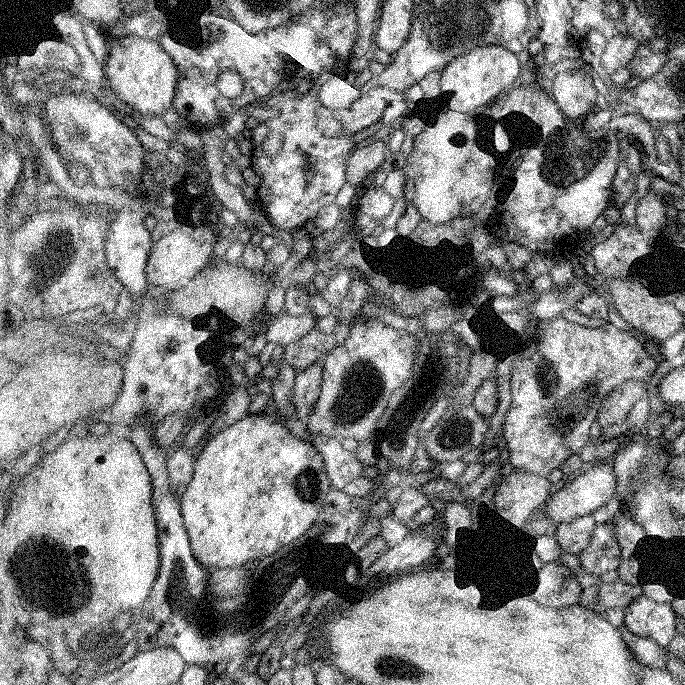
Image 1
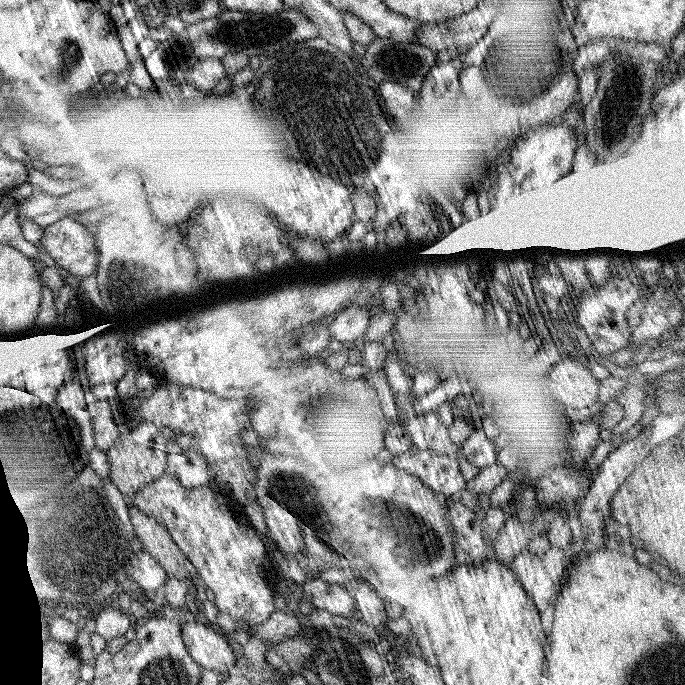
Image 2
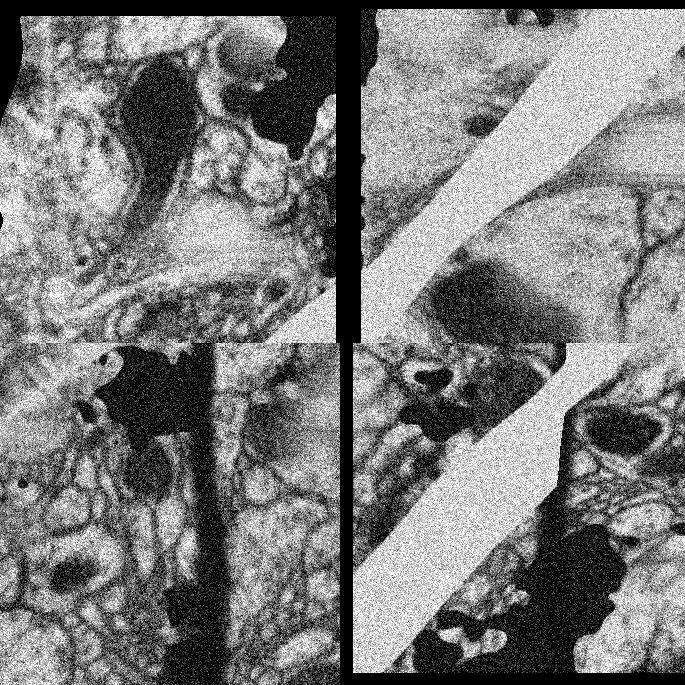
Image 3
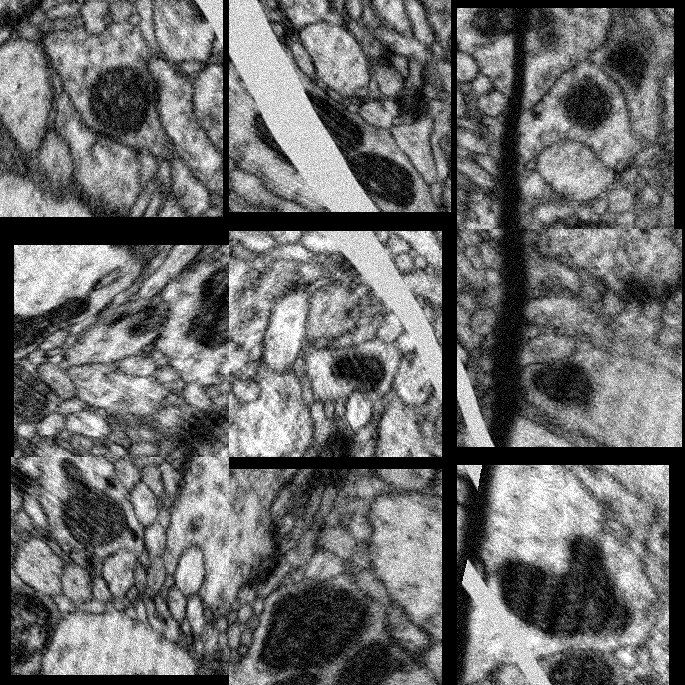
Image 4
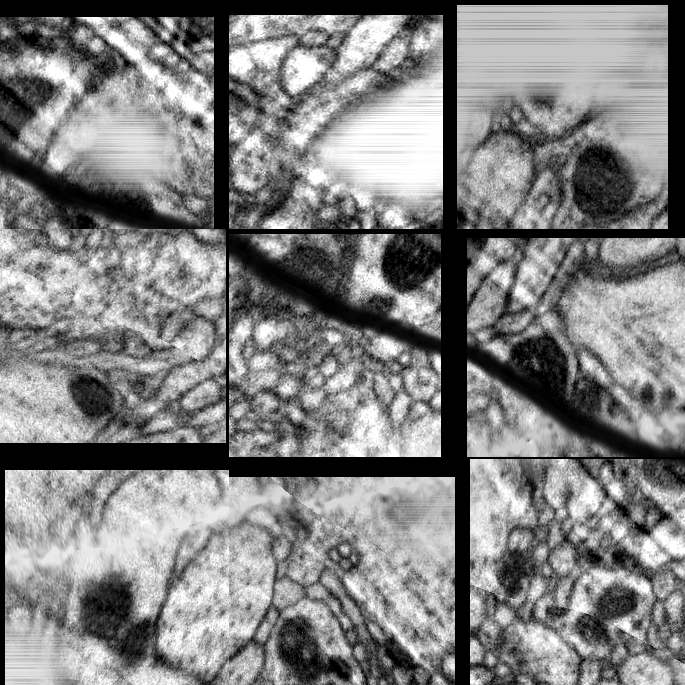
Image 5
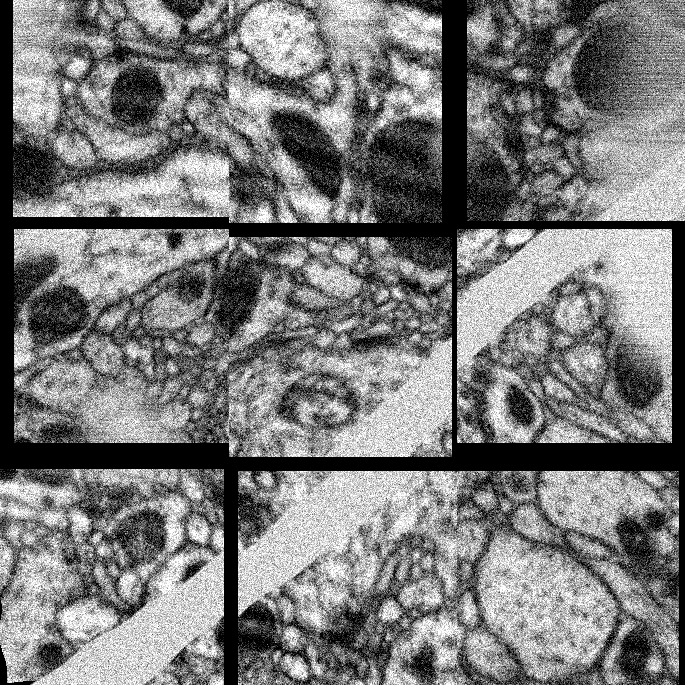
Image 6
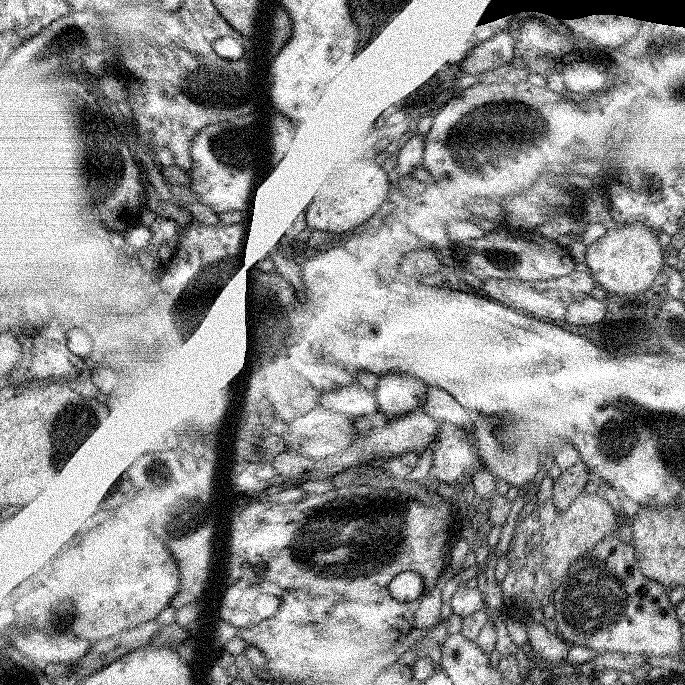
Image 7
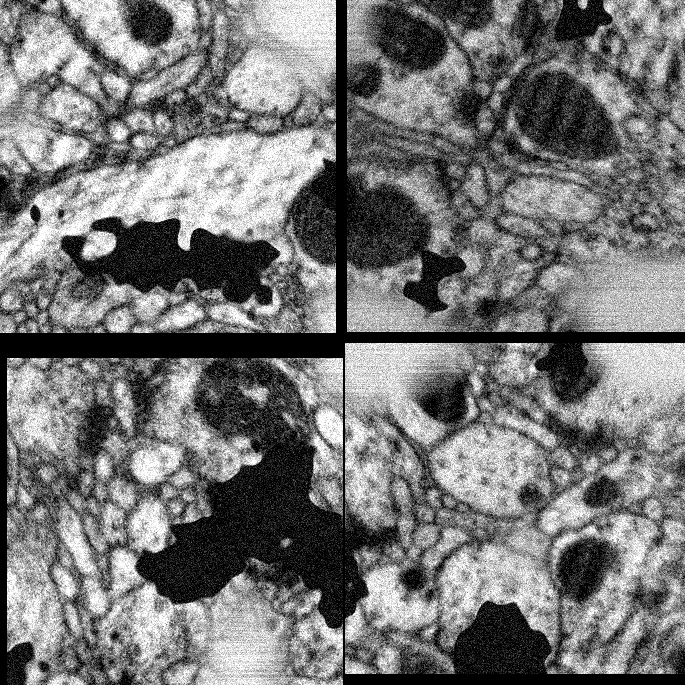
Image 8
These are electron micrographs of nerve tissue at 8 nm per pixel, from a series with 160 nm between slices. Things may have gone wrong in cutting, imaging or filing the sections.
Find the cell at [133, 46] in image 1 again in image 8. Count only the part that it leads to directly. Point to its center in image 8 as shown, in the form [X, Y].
[551, 199]

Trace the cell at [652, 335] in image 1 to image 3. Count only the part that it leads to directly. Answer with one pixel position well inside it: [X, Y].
[295, 451]

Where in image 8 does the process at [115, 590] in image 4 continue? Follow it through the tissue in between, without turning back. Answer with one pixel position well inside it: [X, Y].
[165, 630]

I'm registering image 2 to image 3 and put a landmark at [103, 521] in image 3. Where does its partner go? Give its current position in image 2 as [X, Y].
[397, 479]

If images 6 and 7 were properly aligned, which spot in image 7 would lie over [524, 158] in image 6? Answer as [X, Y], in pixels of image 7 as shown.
[167, 274]

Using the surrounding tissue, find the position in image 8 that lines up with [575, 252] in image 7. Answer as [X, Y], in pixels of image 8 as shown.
[27, 97]

